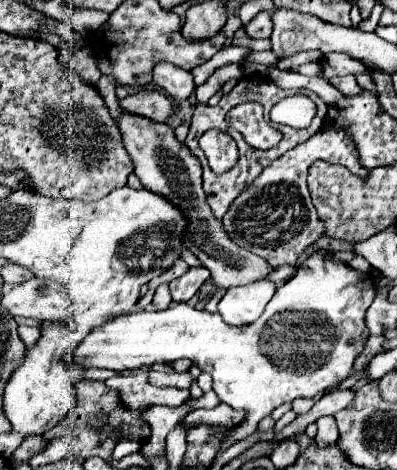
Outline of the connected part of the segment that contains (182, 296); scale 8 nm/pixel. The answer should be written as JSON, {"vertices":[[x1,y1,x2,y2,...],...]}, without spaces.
{"vertices":[[190,268,184,276,180,276,180,278,170,282,172,300,174,302,188,302,208,278,210,276,208,276,206,270,202,270,202,268]]}

